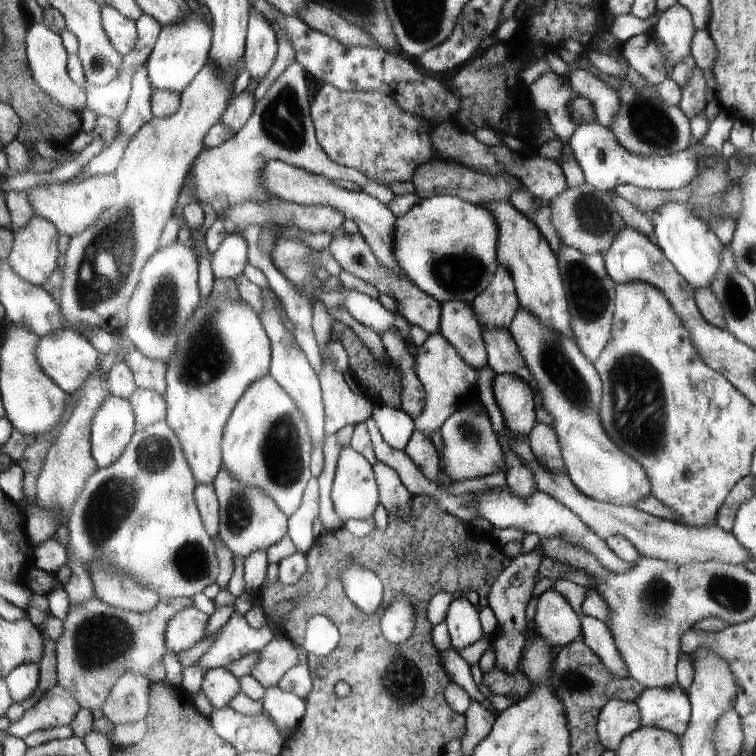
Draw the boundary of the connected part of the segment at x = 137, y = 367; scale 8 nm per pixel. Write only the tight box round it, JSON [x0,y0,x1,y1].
[127,342,167,395]

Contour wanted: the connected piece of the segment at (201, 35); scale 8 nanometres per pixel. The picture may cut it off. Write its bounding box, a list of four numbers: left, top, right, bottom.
[144,10,212,94]

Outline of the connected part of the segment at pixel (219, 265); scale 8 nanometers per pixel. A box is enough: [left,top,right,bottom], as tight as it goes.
[210,232,248,279]

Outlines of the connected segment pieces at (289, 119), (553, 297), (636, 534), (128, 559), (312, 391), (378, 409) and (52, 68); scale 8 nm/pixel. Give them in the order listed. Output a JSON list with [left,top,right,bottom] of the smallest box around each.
[[185,60,394,219],[480,201,575,342],[507,430,754,565],[67,418,218,598],[259,289,326,446],[371,404,414,451],[29,22,89,113]]

